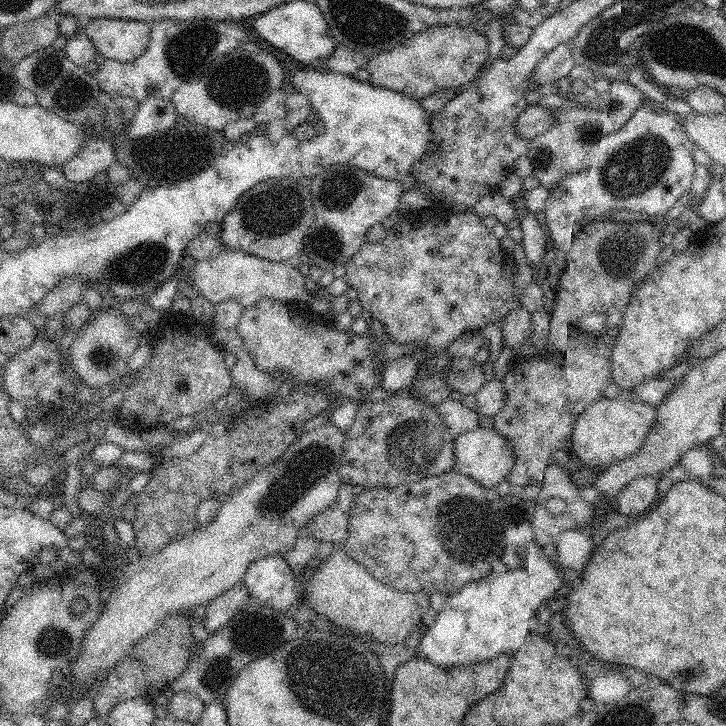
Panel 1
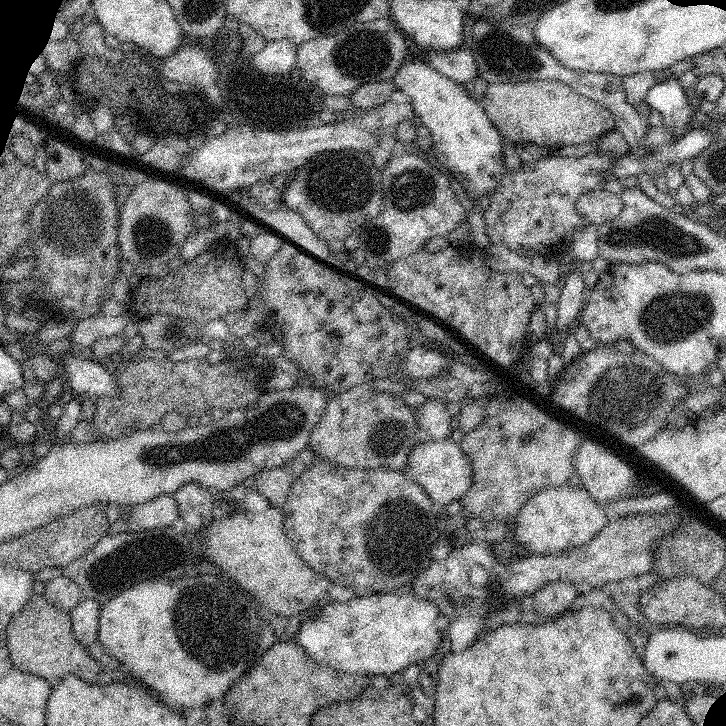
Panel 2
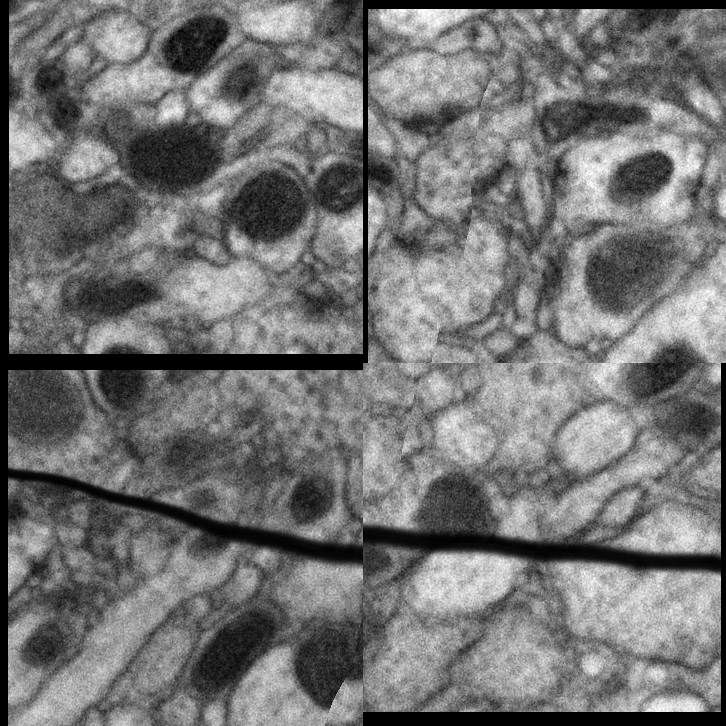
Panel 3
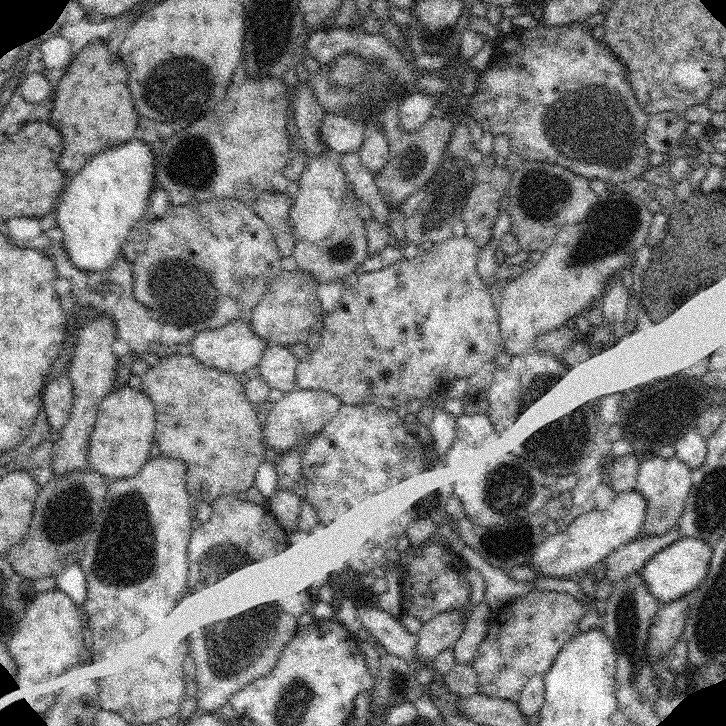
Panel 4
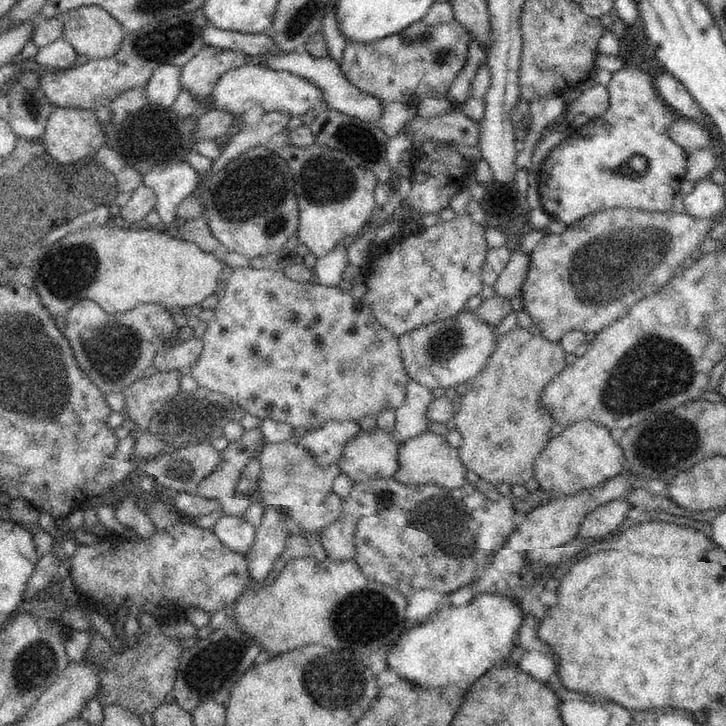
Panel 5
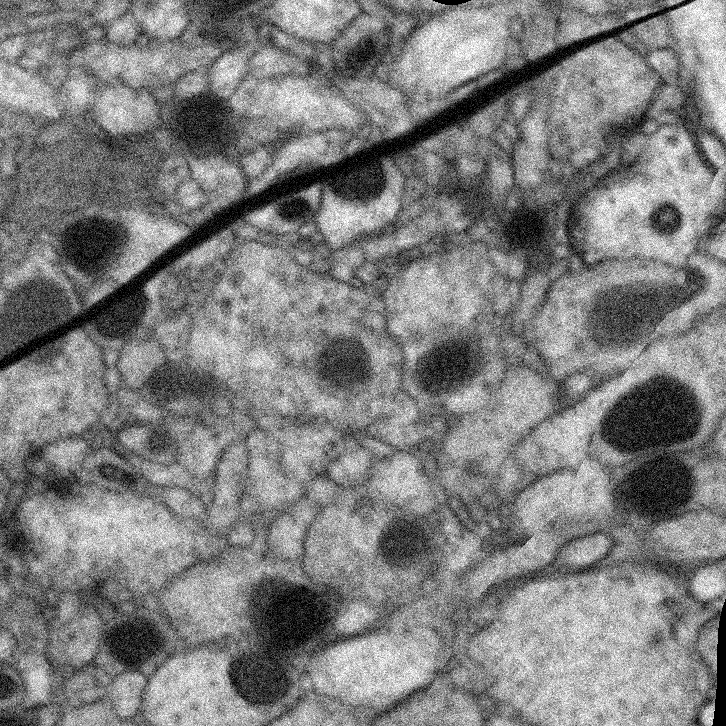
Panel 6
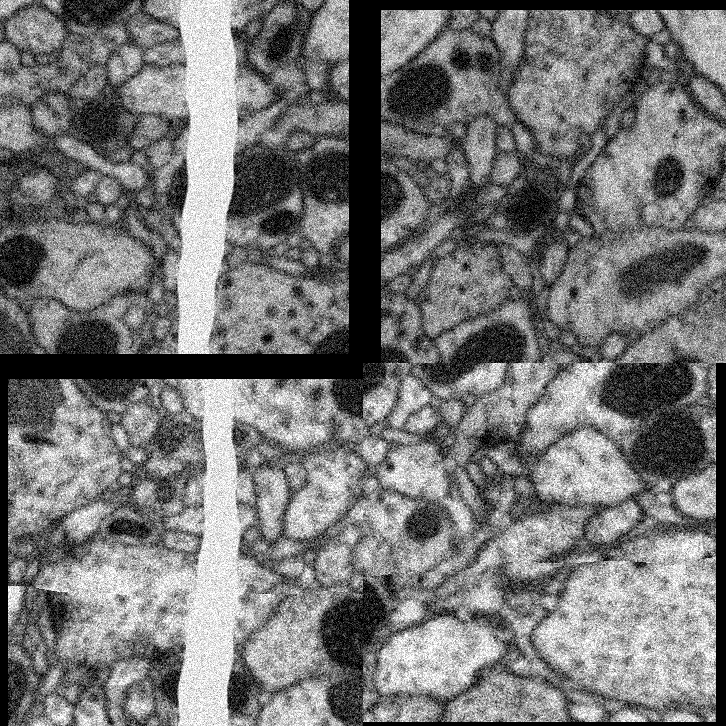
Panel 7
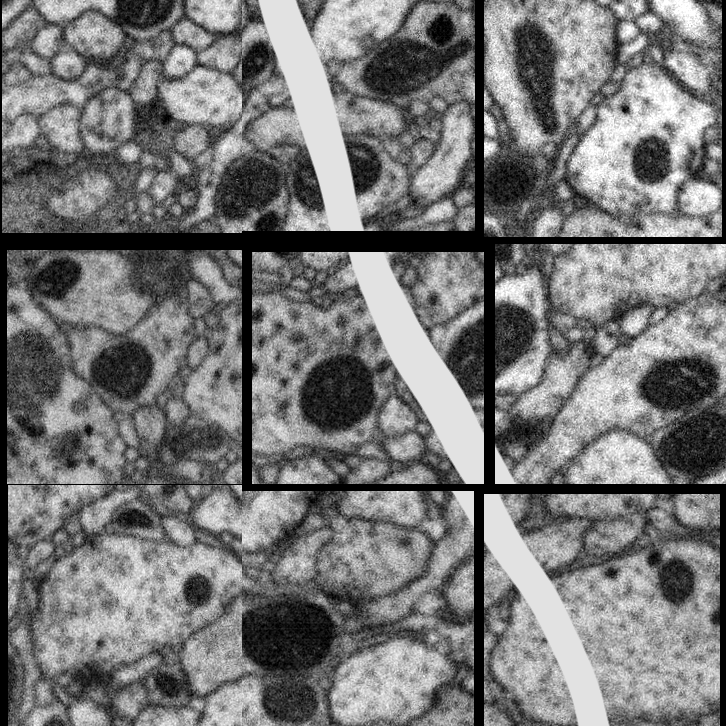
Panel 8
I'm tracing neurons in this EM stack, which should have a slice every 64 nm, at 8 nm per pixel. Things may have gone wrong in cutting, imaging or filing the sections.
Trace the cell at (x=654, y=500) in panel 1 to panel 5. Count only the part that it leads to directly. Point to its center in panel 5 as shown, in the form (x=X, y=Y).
(x=600, y=525)

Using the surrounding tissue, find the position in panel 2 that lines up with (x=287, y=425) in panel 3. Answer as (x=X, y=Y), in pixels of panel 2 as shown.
(x=284, y=351)

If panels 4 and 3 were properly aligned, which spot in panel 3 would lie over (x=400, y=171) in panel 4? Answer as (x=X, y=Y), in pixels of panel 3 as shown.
(x=212, y=510)

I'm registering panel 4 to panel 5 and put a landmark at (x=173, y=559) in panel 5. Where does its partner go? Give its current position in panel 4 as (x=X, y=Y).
(x=377, y=67)

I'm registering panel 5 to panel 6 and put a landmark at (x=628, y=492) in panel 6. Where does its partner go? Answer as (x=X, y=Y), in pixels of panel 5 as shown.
(x=633, y=457)

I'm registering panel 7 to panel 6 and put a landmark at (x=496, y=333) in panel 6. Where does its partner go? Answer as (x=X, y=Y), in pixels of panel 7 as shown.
(x=524, y=315)

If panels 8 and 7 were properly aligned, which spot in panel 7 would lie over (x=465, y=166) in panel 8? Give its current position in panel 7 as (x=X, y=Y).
(x=487, y=196)

